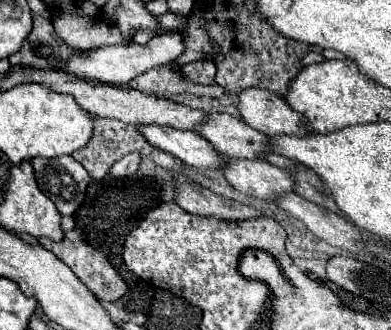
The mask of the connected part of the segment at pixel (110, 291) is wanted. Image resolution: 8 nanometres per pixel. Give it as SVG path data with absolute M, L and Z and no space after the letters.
M74 229L74 231L68 231L60 243L54 243L54 241L50 241L50 239L46 239L46 237L42 237L40 243L42 243L42 247L50 249L58 259L62 259L62 261L74 271L74 275L76 275L98 299L116 301L118 297L122 297L122 295L126 293L126 283L124 283L122 277L114 271L114 267L108 263L106 253L104 253L104 251L98 251L98 249L94 249L94 247L90 247L90 245L82 239L80 231L76 231L76 229Z

